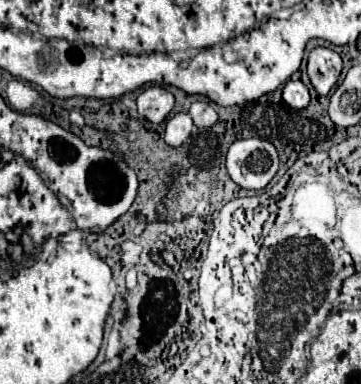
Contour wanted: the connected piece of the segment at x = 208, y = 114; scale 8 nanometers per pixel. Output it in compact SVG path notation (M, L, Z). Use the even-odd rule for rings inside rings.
M193 102L189 108L189 116L193 118L197 128L209 128L217 122L217 112L207 102Z

